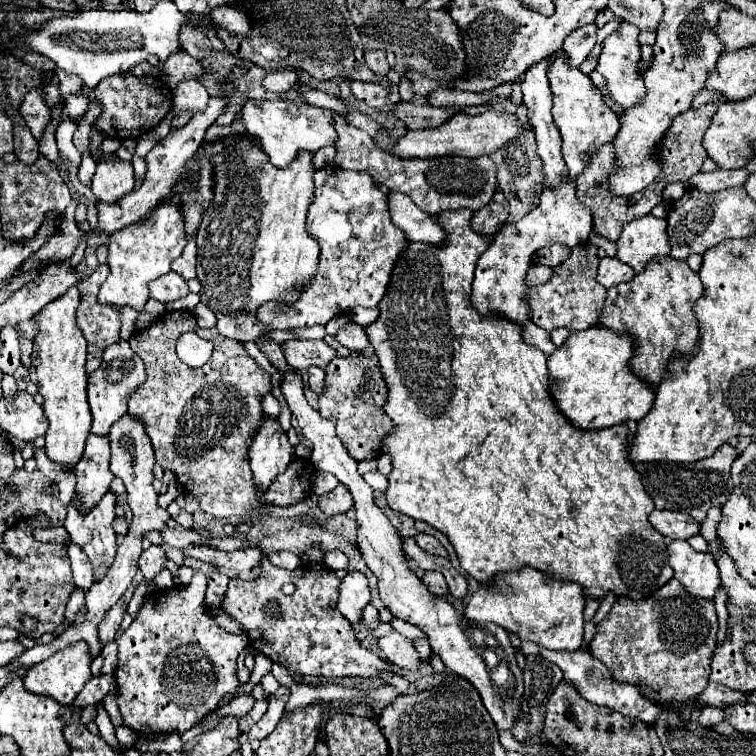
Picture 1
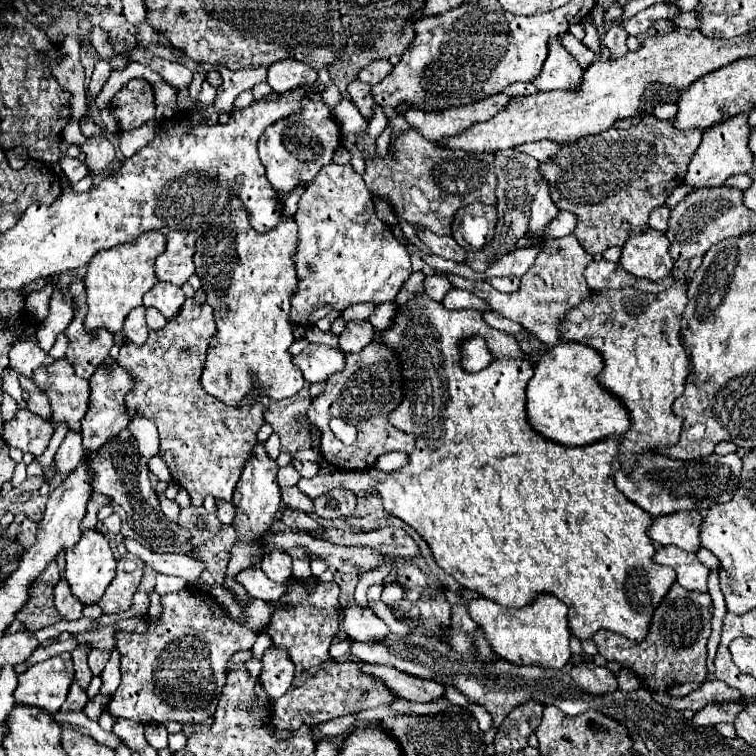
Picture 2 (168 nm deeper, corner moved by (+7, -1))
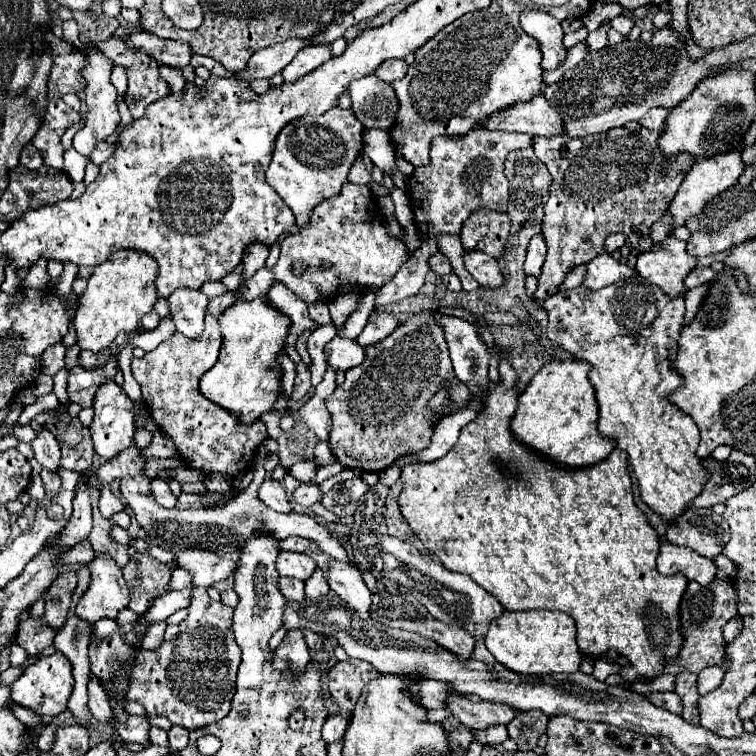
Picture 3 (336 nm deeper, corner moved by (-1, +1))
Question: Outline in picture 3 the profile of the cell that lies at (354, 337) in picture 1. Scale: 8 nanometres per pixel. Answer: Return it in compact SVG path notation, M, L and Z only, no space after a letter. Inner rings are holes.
M373 311L365 329L361 331L361 335L357 337L357 341L367 347L367 345L375 345L377 341L383 341L389 333L393 333L393 329L399 327L399 321L393 313L379 313Z

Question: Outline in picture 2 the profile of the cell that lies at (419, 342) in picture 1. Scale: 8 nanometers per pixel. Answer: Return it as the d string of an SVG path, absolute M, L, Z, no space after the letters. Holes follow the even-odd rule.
M413 271L411 277L403 283L401 291L395 297L395 305L397 305L397 313L391 321L391 327L385 329L379 337L379 343L389 347L401 361L401 381L403 381L403 391L405 391L405 399L399 403L399 407L389 415L389 423L405 433L413 433L415 435L415 451L409 455L409 463L403 465L401 469L386 473L371 468L363 471L336 471L332 473L335 479L333 487L344 487L347 490L357 493L366 491L375 487L383 499L383 507L389 515L395 515L399 519L403 519L407 525L411 525L431 547L433 557L437 561L437 565L449 573L451 577L455 577L465 589L473 589L479 595L483 595L485 599L495 601L497 605L503 607L513 607L519 609L525 603L529 603L535 593L551 593L555 597L559 597L567 607L569 607L569 627L571 631L579 637L579 639L591 639L593 633L597 629L609 629L615 633L621 633L623 637L629 637L633 641L643 639L647 635L647 627L651 621L651 615L655 611L655 607L661 603L661 599L665 597L665 593L669 591L669 587L675 581L675 571L663 565L655 565L653 563L653 555L655 555L655 547L653 541L647 537L647 527L651 525L653 517L649 517L647 511L641 511L641 507L637 507L635 503L629 503L629 499L625 499L625 495L615 487L615 471L619 469L617 463L617 439L615 437L605 437L597 443L591 445L583 445L583 447L565 447L561 443L553 443L551 439L545 439L541 433L537 433L527 417L527 383L529 383L529 375L533 375L533 363L525 357L525 353L519 347L519 341L503 331L495 331L491 329L483 317L477 311L451 311L445 309L443 303L433 301L427 293L425 293L425 275L423 271ZM471 337L485 337L487 347L493 355L493 361L477 371L477 373L469 373L461 367L459 363L459 353L461 353L461 343L465 343Z

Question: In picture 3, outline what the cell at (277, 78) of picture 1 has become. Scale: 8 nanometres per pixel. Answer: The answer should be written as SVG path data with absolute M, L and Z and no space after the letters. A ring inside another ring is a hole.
M327 43L325 45L307 45L283 69L283 77L285 77L287 83L293 83L299 77L303 77L303 75L311 73L313 69L317 69L319 65L323 65L327 59L331 59L331 47Z

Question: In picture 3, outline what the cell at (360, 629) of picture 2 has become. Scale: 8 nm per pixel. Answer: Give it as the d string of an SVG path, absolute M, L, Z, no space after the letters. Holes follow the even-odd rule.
M331 559L327 569L327 585L337 593L351 609L355 609L363 619L369 619L371 591L367 589L357 567L345 561Z

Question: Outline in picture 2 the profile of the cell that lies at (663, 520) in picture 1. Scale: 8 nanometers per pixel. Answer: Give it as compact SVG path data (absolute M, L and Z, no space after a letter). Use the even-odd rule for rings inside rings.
M681 511L673 515L655 517L647 535L659 545L677 545L683 551L699 549L701 515L697 511Z

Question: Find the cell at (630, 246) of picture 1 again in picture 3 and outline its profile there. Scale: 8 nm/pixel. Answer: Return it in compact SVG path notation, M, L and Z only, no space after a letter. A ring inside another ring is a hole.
M667 237L653 249L637 257L637 271L649 283L659 285L665 295L679 297L685 293L685 277L697 267L697 259L685 249L685 241Z

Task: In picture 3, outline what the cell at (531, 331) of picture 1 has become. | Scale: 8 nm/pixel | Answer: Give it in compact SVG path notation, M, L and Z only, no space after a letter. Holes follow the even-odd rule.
M445 235L441 237L441 241L437 241L437 249L441 255L445 255L453 267L453 273L461 279L461 285L463 285L463 291L475 291L477 289L477 283L473 281L473 277L467 273L465 265L463 265L463 245L459 241L459 237L451 237L451 235Z

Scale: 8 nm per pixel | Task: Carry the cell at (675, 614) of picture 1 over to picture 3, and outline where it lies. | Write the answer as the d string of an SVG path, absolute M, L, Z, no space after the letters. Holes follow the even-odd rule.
M715 579L713 583L709 585L699 585L697 581L689 581L687 585L687 591L683 595L683 601L681 601L681 633L683 633L683 647L681 647L681 653L679 657L673 661L677 665L683 665L687 671L691 673L701 673L705 667L709 665L721 665L723 663L723 657L725 657L725 639L723 639L723 625L733 619L737 615L737 589L733 587L733 583L729 581L721 581L721 579Z

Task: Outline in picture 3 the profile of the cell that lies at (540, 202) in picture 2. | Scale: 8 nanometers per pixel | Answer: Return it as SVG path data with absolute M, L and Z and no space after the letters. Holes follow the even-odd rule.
M535 235L531 239L531 243L529 243L527 259L525 259L525 265L523 265L525 275L539 277L541 275L541 265L545 261L545 255L547 255L547 247L545 247L545 241L543 241L543 235Z

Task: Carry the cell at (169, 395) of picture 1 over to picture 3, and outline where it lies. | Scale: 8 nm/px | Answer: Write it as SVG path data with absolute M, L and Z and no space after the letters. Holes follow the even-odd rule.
M229 291L209 301L205 331L199 339L185 339L181 333L175 333L155 351L149 351L145 353L145 357L131 361L131 373L141 385L141 393L151 417L155 419L159 429L173 439L183 463L201 473L225 473L231 477L243 473L247 467L253 465L257 447L267 433L263 421L257 419L255 423L245 425L229 411L207 401L199 393L199 377L209 371L219 357L219 347L223 341L219 331L219 317L235 301L237 297Z

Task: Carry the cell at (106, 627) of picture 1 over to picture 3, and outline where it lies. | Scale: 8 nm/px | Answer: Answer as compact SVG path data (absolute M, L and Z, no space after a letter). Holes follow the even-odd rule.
M135 553L123 567L123 579L131 591L129 609L137 615L145 615L159 595L169 591L173 567L159 563L147 553Z

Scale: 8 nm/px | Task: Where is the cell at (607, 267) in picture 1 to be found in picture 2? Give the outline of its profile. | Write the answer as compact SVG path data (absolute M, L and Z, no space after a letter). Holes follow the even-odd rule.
M593 261L587 269L585 269L585 279L587 285L593 291L601 291L601 289L621 289L621 287L635 287L641 291L663 291L671 285L671 277L665 277L657 283L649 281L649 279L641 279L641 277L633 277L631 273L627 273L619 263L611 263L611 261Z

